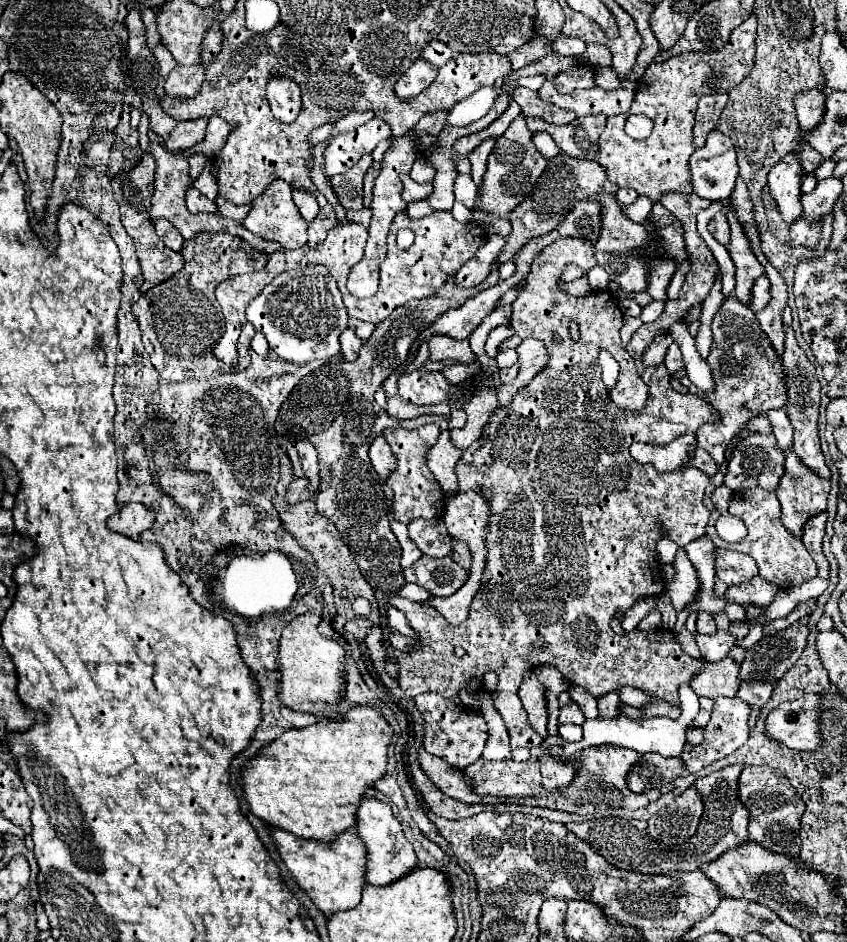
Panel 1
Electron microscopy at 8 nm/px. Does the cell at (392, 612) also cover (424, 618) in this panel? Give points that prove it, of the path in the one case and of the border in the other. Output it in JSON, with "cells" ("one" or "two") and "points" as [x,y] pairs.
{"cells":"two","points":[[392,606],[395,606],[397,607],[397,609],[400,609],[407,616],[407,619],[409,620],[411,627],[415,630],[416,638]]}

